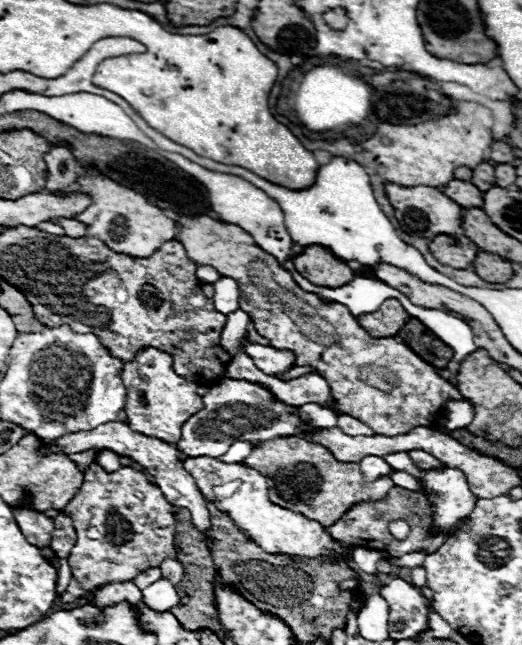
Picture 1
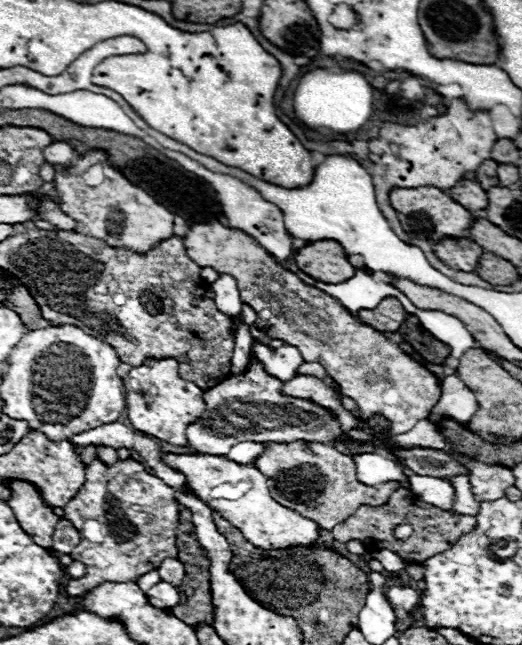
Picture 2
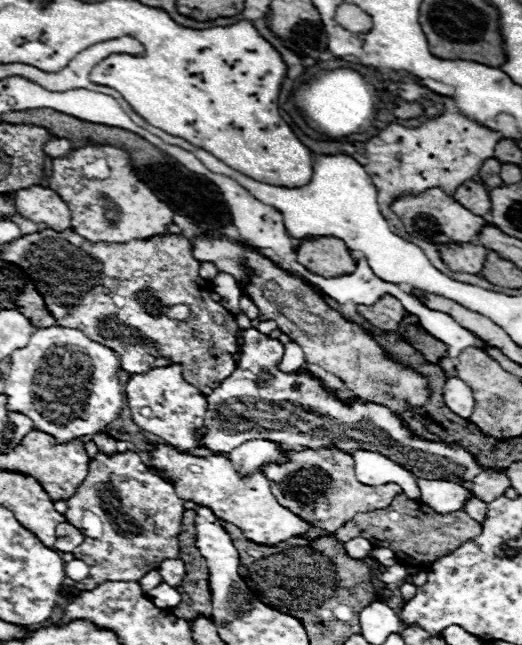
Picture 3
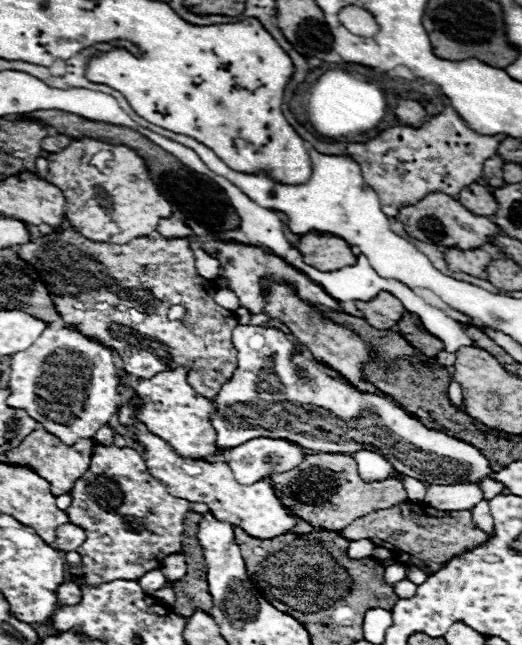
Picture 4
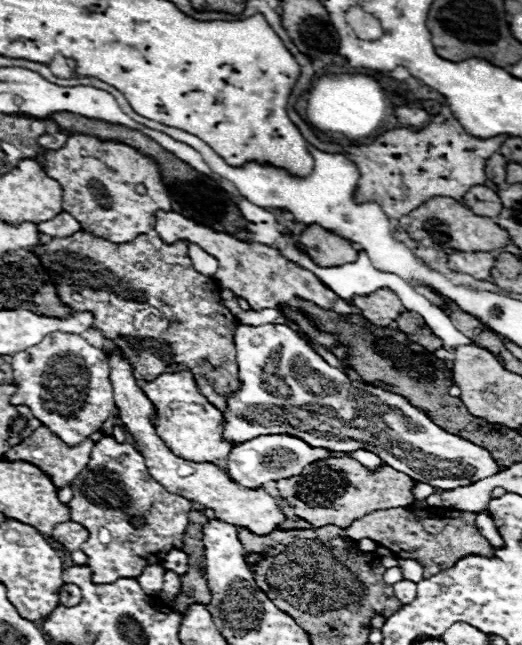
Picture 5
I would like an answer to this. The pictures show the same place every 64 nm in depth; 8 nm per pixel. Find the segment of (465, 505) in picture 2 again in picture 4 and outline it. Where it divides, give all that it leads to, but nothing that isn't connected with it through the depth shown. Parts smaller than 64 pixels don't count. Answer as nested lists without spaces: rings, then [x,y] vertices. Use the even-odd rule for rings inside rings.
[[[480,502],[474,510],[472,510],[472,518],[476,522],[476,526],[480,526],[480,530],[484,530],[488,536],[494,534],[494,520],[490,516],[490,510],[488,510],[488,502]]]

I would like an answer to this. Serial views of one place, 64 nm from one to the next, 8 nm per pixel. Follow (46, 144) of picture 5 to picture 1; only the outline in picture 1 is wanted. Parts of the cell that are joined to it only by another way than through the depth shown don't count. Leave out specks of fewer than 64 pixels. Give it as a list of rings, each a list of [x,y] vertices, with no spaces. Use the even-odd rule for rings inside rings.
[[[52,146],[48,150],[48,154],[44,154],[44,162],[50,172],[50,176],[46,180],[46,188],[50,192],[64,192],[76,182],[80,164],[76,162],[76,158],[72,156],[72,152],[68,148]]]

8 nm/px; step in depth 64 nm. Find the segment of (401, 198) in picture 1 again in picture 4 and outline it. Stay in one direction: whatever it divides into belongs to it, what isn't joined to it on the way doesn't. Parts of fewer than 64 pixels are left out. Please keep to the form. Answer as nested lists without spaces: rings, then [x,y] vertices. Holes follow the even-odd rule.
[[[432,192],[426,198],[422,198],[418,204],[402,208],[400,210],[400,222],[404,224],[404,230],[414,236],[416,240],[422,240],[426,244],[436,244],[436,246],[456,246],[456,248],[484,248],[492,244],[492,236],[502,234],[498,226],[486,218],[486,216],[476,216],[468,208],[464,208],[458,200],[442,194],[442,192]]]

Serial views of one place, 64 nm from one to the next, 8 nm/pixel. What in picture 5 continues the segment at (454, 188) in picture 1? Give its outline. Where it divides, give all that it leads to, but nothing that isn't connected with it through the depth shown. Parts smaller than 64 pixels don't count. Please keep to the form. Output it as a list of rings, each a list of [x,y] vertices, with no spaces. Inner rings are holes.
[[[486,186],[470,188],[468,194],[464,196],[464,204],[472,208],[478,216],[488,216],[488,218],[496,218],[496,214],[500,214],[502,210],[502,202],[498,194]]]

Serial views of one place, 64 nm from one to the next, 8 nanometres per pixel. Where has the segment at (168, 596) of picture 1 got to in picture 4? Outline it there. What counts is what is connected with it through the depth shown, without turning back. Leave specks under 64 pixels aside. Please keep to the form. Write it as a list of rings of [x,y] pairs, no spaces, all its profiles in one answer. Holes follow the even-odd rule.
[[[164,586],[164,588],[156,590],[152,596],[154,596],[154,598],[158,600],[158,604],[162,604],[162,606],[172,606],[172,604],[176,602],[174,590],[172,590],[172,588],[168,588],[168,586]]]

